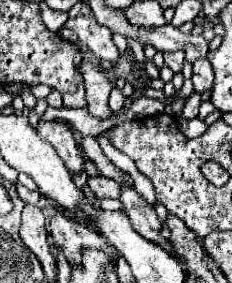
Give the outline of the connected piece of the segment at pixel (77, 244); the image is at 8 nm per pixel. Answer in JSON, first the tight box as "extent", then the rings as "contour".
{"extent":[49,213,115,263],"contour":[[[55,213],[49,221],[51,241],[59,245],[69,263],[79,263],[79,255],[83,247],[95,247],[107,251],[107,255],[115,255],[115,247],[103,239],[103,235],[95,233],[91,227],[83,227],[81,223],[71,223],[63,213]]]}

